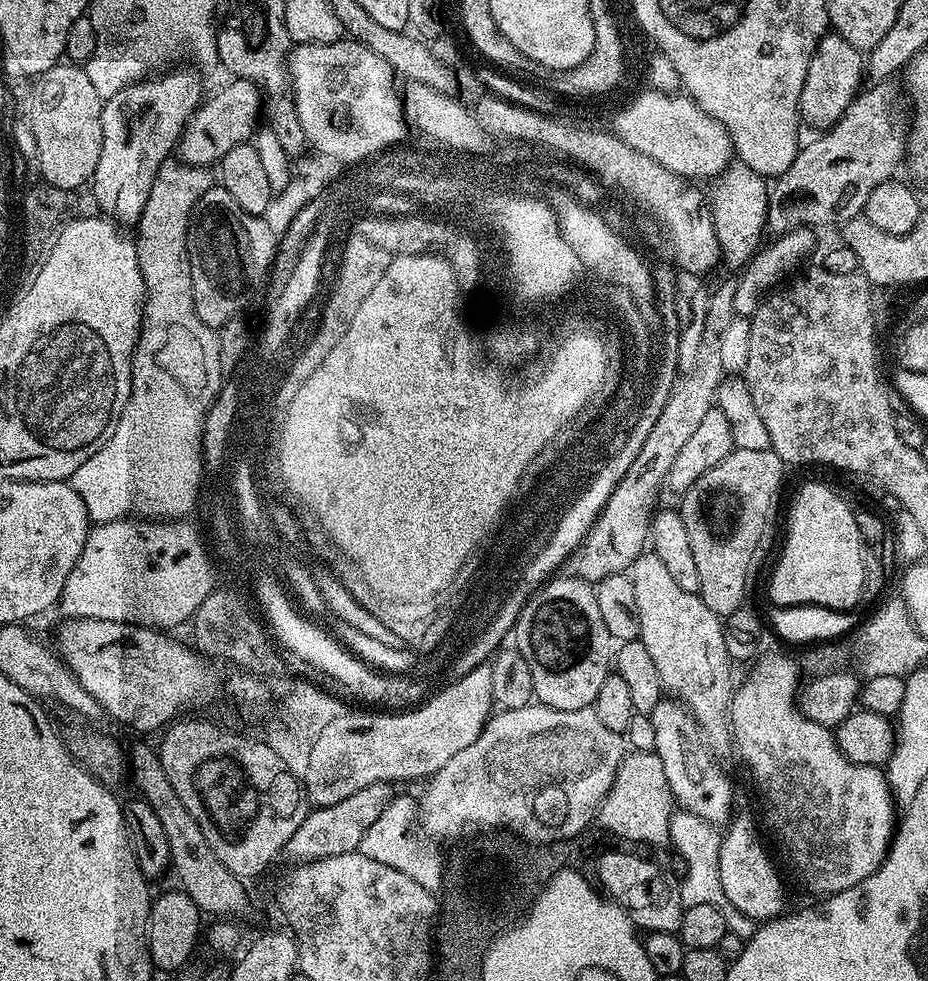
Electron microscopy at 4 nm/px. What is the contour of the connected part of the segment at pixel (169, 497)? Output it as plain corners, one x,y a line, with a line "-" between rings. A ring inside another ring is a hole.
165,162
158,170
158,174
154,178
154,186
150,190
150,198
146,198
146,206
142,210
138,221
140,236
137,235
135,237
138,266
142,270
142,278
144,279
144,302
142,305
140,339
137,340
136,351
132,354
132,389
130,390
130,398
122,410
122,418
118,418
118,426
114,430
110,442
106,442
106,446
102,446
102,450
98,450
98,454
90,454
90,458
86,458
86,462
82,462
82,466
78,466
78,470
74,470
74,474
70,478
71,486
78,494
78,498
82,498
82,502
86,506
86,514
93,525
109,524
115,520
123,520
125,518
151,518
161,522
172,522
177,518
187,517
184,515
195,504
197,507
198,497
202,492
202,437
204,434
205,416
208,414
209,408
215,402
221,389
220,342
217,333
213,329
207,328
202,322
202,318
198,318
198,314
194,310
192,287
190,286
190,270
188,269
188,218
192,215
192,208
198,202
198,198
202,198
202,194
206,194
208,189
213,187
214,176
213,173
211,176
208,173
211,171
204,166
193,166
183,162
172,163

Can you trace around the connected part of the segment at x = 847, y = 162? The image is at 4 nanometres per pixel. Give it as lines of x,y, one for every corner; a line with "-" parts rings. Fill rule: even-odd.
877,81
870,86
868,90
866,88
857,93
854,102
847,107
846,114
832,129
827,129
819,135
822,137
810,144
805,143
796,153
789,170
775,179
769,189
766,216
766,228
771,235
779,236
800,227
838,226
855,219
863,213
871,190
897,173
895,170
899,163
903,163
907,153
908,128
905,113
903,116
901,112
902,90
893,81

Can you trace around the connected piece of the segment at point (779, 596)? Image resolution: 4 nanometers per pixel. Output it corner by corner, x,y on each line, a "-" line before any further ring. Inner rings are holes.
824,484
802,485
792,500
784,549
768,584
771,603
776,606
817,604
832,609
855,609
855,604
861,603
864,545
854,508

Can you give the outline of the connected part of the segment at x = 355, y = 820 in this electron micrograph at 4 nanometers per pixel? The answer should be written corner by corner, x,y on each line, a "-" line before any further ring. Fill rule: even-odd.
381,782
355,791
342,802
320,808
313,807
302,826
294,830
286,849
286,856
289,856
292,862
307,862
334,858
334,854
350,854
357,851
366,830
370,830
370,826
382,814
382,810
386,810
388,801
393,799
392,788
391,783

